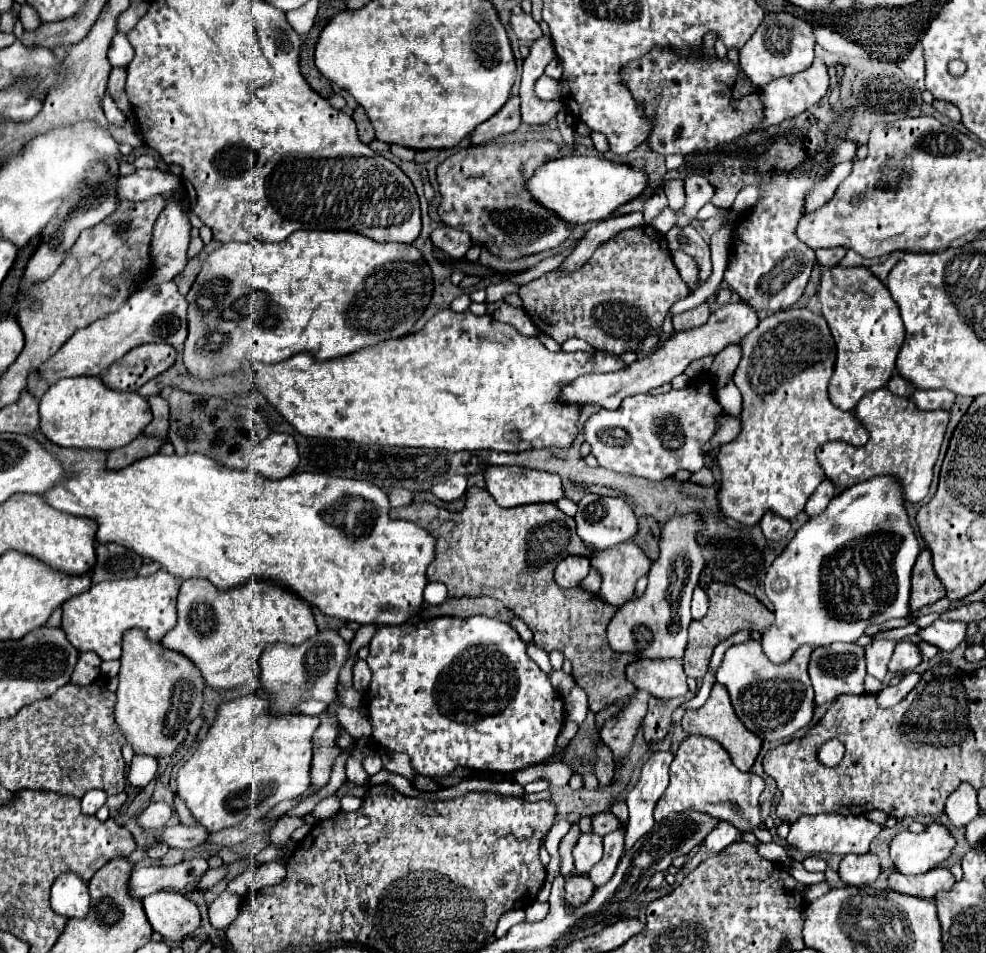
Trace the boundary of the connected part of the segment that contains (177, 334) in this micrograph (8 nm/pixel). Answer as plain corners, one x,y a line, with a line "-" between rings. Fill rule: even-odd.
175,282
149,286
137,292
137,296
131,296
131,300
113,312
113,316
97,320
89,328
77,330
71,340
65,342
65,348
61,348
61,352
57,352
57,356
53,356
39,374
49,384
67,376
99,376
125,352
149,342
165,342
181,350
187,338
187,306
189,302
183,294
179,294

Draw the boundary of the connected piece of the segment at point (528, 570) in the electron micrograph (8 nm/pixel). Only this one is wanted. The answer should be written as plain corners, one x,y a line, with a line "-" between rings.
471,486
465,492
465,508
459,512
449,512
429,502
413,502
393,508
389,516
415,522
435,536
437,560
427,572
431,582
443,582
449,596
455,598
489,596
501,600
529,626
537,648
547,654
557,650
571,660
575,684
589,694
589,710
593,714
635,692
625,670
637,658
619,652
611,654
607,640
607,624
617,608
579,586
563,589
553,584
553,570
561,558
589,554
585,542
575,532
575,520
565,518
555,504
527,504
507,510
497,506
485,488

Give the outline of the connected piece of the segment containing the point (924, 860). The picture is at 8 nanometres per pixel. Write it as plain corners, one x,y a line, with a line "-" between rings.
933,822
919,834
909,830
897,832
889,844
889,854
901,874
921,874
947,860
953,848
955,836
949,828

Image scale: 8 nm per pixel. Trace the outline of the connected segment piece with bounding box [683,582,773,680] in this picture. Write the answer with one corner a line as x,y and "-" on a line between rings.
711,582
707,588
709,594
709,612
701,620
693,620
689,626
689,644
683,656
683,668
689,678
701,680
707,674
709,668
709,658
713,654
713,648
727,640
729,636
741,632
741,630
755,630
761,632
763,628
773,624
773,612
769,612
755,596
749,596
747,592
741,592
739,588
733,588
731,584
721,584
721,582

